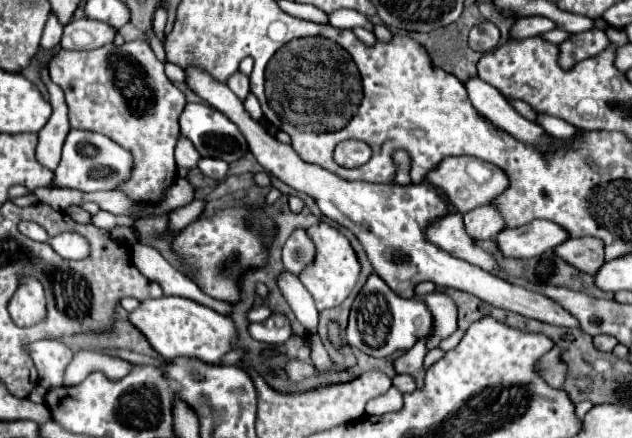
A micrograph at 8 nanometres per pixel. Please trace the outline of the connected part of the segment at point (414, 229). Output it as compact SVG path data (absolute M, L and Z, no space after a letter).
M188 66L184 70L184 74L186 74L186 84L190 86L192 92L196 92L202 100L206 100L212 108L226 114L242 130L244 138L248 140L250 152L256 156L258 164L268 174L276 176L290 188L312 196L316 200L320 212L326 218L348 228L360 240L374 272L398 296L410 298L414 295L416 284L420 284L424 280L432 280L436 286L456 288L456 290L474 294L476 298L480 298L496 308L518 312L526 318L536 318L540 322L548 322L554 326L578 328L578 320L572 314L568 314L566 310L562 310L562 306L556 306L554 302L550 302L550 298L528 292L520 286L512 286L512 284L484 272L482 268L468 264L466 260L460 260L460 258L444 252L442 248L434 246L426 238L426 230L438 216L448 214L448 206L432 184L400 186L396 182L372 184L372 182L344 180L344 178L328 172L322 166L304 162L290 144L282 144L276 136L268 134L268 130L262 126L262 122L256 122L250 118L250 114L244 110L244 104L238 100L238 96L224 82L218 82L200 66Z

